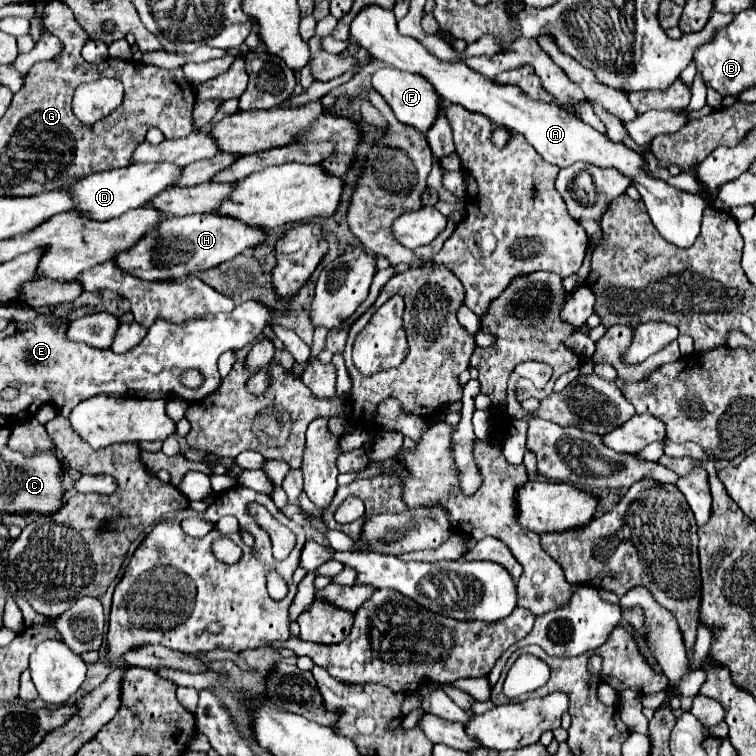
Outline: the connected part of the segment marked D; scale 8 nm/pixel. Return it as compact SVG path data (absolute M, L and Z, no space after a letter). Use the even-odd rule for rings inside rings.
M140 162L140 164L130 164L108 172L96 172L94 176L86 176L84 180L78 180L78 184L72 184L70 190L76 196L78 212L94 220L110 220L122 216L128 210L146 206L154 196L174 186L180 180L182 170L184 168L170 162Z

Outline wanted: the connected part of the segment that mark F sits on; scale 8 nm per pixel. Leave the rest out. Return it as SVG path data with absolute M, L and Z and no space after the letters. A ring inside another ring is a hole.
M382 66L372 76L372 88L390 104L390 108L394 110L394 114L400 122L410 124L410 126L418 128L420 132L428 132L428 128L432 126L432 122L438 114L438 100L440 98L424 76L402 72L398 68L390 68L390 66Z

